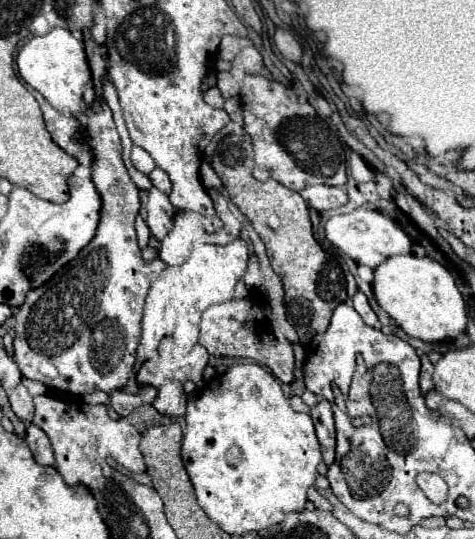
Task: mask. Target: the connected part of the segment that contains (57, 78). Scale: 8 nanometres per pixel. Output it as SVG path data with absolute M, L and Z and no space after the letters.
M55 27L47 35L31 37L17 53L17 71L21 79L39 91L55 109L69 111L73 117L85 109L83 91L89 81L89 67L83 43L77 41L69 29Z

